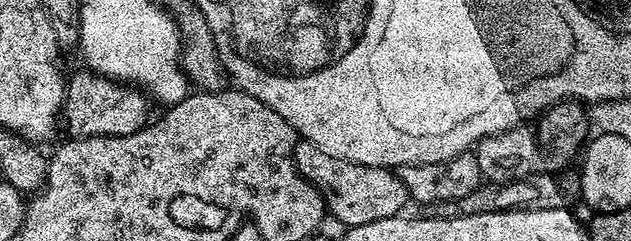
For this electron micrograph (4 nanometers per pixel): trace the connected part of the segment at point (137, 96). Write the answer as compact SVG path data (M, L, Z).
M81 67L78 73L70 72L65 87L63 125L70 129L73 137L122 137L138 133L145 128L149 117L151 101L142 90L102 77L88 67Z

